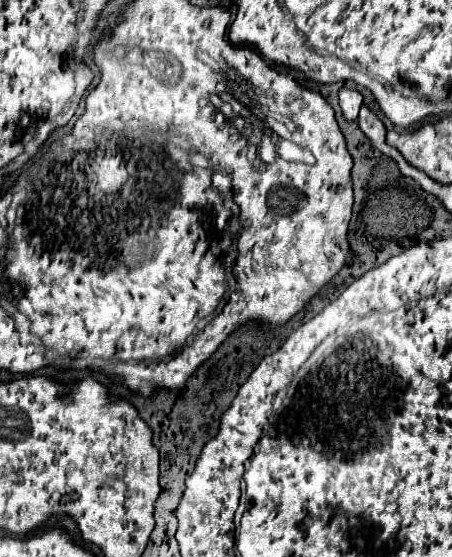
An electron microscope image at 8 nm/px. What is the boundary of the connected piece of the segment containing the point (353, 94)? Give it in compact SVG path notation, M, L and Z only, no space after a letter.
M341 89L339 91L339 105L341 105L341 111L347 121L357 119L361 103L363 103L363 97L359 91L355 91L355 89Z

